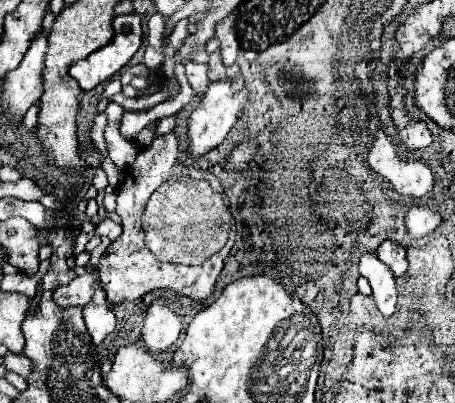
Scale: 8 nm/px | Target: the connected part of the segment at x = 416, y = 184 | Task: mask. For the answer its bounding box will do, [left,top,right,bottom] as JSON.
[368,129,434,197]

